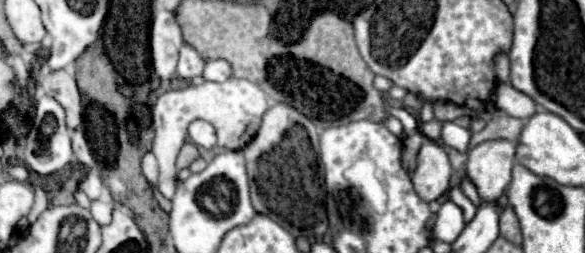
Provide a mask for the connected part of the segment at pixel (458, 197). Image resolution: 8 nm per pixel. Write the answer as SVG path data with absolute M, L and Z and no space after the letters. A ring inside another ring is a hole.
M453 188L451 190L451 194L449 194L449 198L463 210L463 218L465 218L465 222L471 222L473 220L473 216L475 216L475 204L459 190L459 188Z

